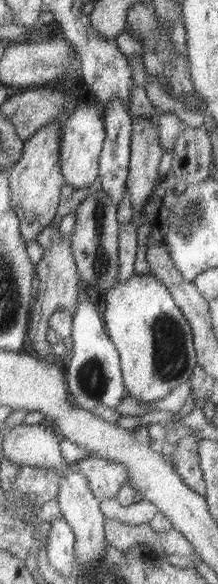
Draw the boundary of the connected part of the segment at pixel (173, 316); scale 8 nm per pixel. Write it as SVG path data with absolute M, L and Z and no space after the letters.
M133 275L109 289L101 305L105 327L121 355L124 383L131 397L143 403L157 402L180 384L189 383L198 365L192 324L160 277Z

